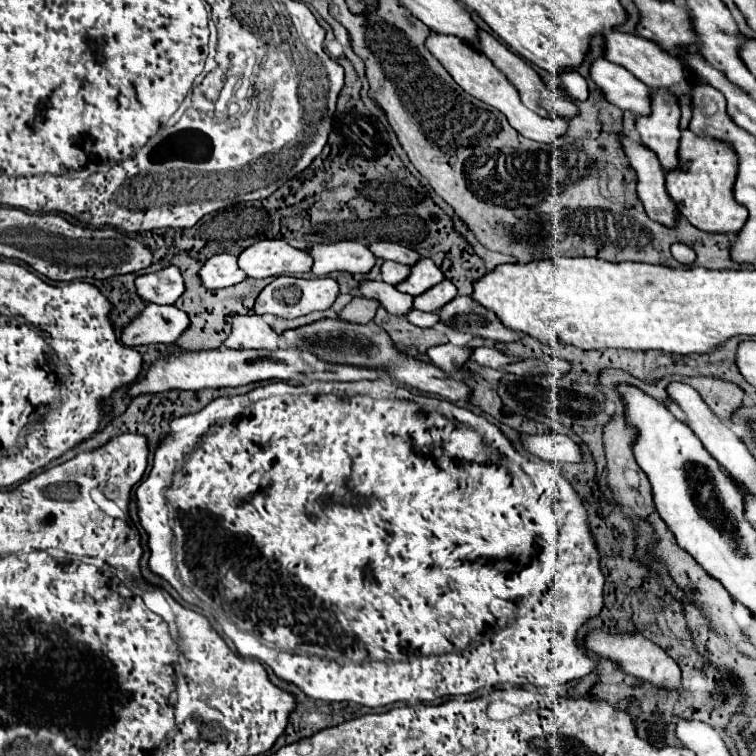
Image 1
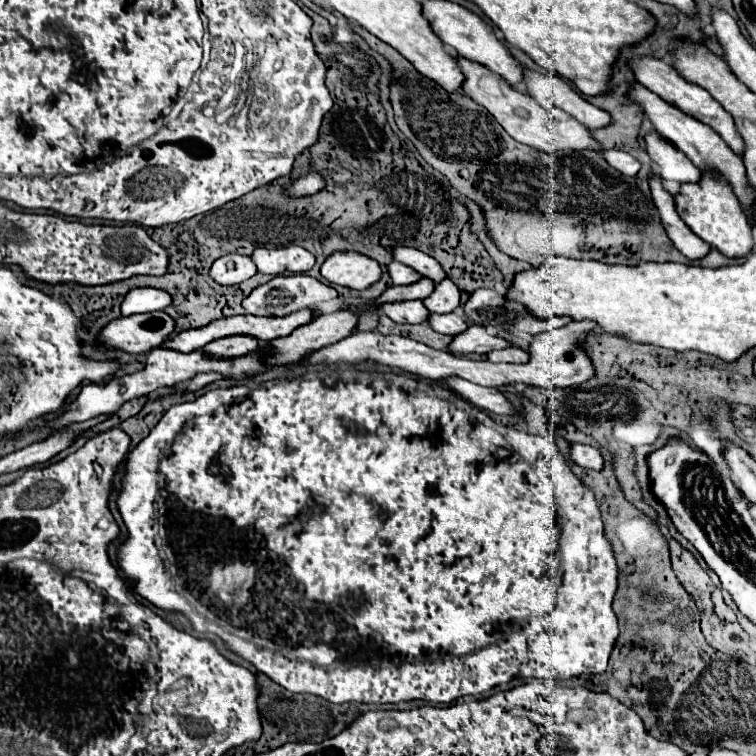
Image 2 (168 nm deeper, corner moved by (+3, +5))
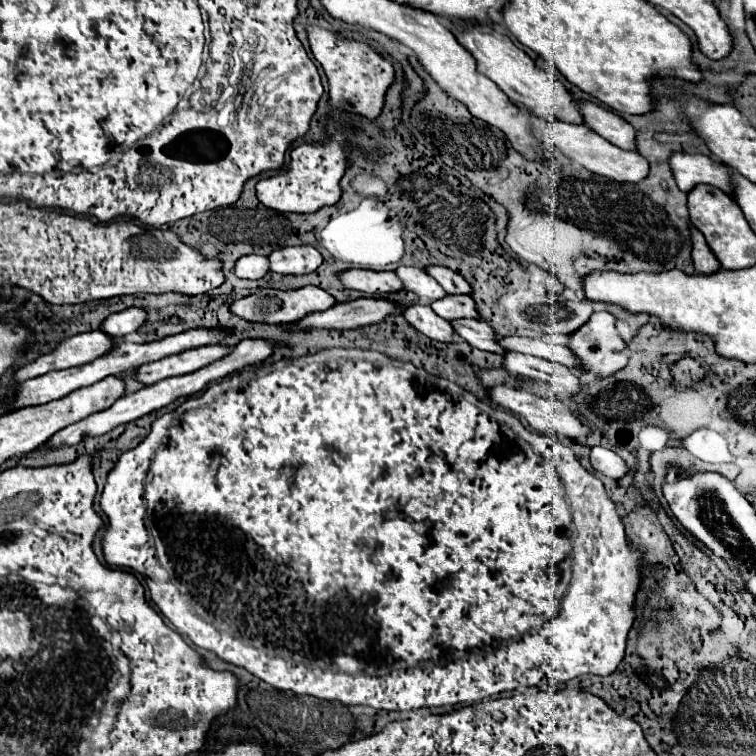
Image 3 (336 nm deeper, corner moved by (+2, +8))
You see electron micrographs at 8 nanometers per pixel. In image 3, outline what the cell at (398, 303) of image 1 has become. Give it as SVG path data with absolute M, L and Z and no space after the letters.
M413 305L405 311L405 319L425 337L441 343L453 343L455 341L455 331L449 321L441 319L435 315L435 311L429 305Z

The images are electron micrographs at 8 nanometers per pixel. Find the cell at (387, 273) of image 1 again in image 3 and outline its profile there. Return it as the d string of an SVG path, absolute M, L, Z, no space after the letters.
M399 267L395 271L399 275L399 279L405 283L407 291L413 291L419 297L427 297L431 301L443 299L447 293L443 291L443 287L425 271L425 269L417 269L417 267Z

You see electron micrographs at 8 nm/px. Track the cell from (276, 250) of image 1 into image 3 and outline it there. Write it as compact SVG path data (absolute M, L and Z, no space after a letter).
M311 245L301 247L283 247L269 255L271 271L279 275L307 275L317 271L323 263L321 253Z

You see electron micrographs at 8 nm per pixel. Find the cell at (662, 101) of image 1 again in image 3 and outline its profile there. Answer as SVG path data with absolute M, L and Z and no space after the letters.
M675 153L671 157L671 169L679 189L685 193L689 193L697 185L711 185L723 189L727 195L733 195L731 171L717 159L701 153Z

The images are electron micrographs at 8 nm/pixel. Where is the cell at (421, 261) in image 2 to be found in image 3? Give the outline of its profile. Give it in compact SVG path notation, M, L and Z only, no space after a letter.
M427 267L427 271L437 279L439 285L443 285L443 289L449 295L471 295L473 291L471 285L461 275L457 275L447 267Z

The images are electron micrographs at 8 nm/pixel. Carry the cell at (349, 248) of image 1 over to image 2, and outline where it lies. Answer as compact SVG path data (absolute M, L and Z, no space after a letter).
M354 250L330 254L324 260L320 272L328 282L348 286L354 290L364 290L372 286L382 274L374 258L362 252L354 252Z

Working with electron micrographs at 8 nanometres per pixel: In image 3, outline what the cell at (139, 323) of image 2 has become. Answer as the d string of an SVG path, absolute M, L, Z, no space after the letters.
M99 329L91 331L91 333L81 333L81 335L61 341L53 351L37 357L33 363L19 367L13 377L17 383L21 383L27 379L45 375L47 371L85 365L85 363L95 361L99 355L109 353L113 345L115 345L115 341L109 339L109 335L105 335Z

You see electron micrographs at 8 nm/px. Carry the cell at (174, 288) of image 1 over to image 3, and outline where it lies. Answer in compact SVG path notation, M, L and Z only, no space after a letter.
M131 307L131 309L125 309L121 313L113 313L109 315L103 325L101 325L101 331L107 333L111 339L121 339L133 331L137 331L143 321L147 319L147 313L143 309L137 309L137 307Z

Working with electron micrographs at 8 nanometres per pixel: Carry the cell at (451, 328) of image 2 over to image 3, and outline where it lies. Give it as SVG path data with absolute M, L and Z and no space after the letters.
M457 319L451 325L461 339L465 339L469 345L473 345L481 351L491 351L491 353L499 353L499 355L507 353L507 349L499 343L499 337L489 323L475 321L475 319Z

